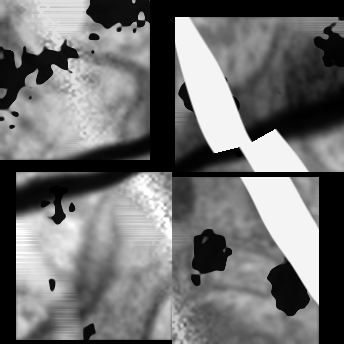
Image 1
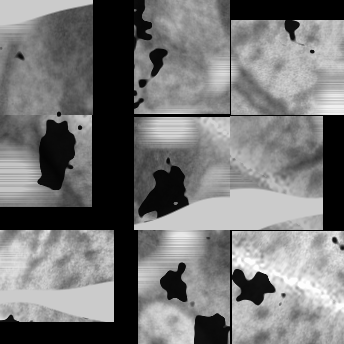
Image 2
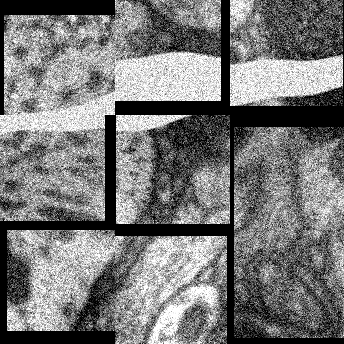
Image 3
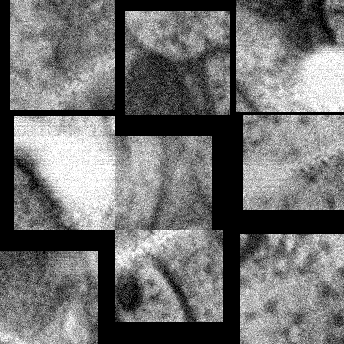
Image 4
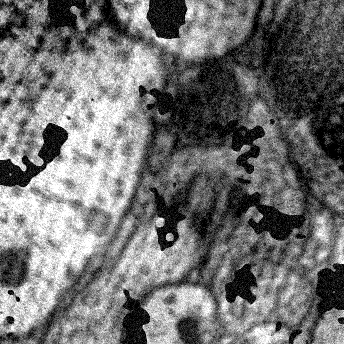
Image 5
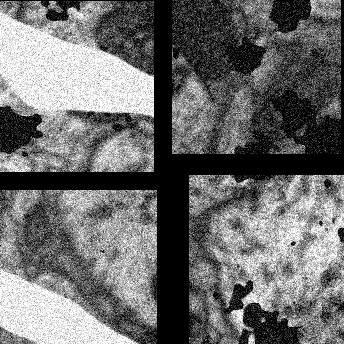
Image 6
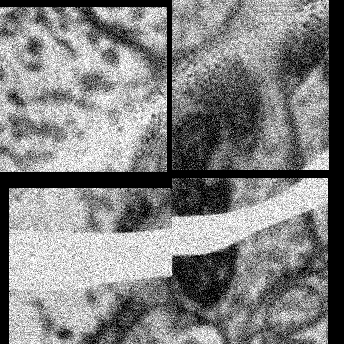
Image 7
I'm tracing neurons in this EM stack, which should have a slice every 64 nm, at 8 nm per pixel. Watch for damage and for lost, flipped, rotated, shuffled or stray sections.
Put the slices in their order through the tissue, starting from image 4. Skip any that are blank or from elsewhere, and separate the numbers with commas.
4, 3, 5, 1, 2, 7, 6

